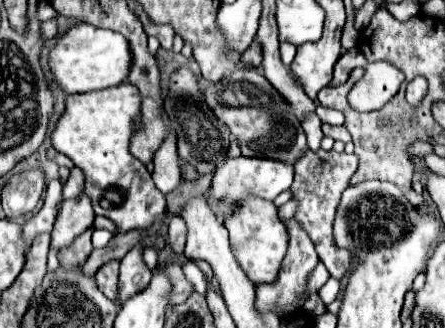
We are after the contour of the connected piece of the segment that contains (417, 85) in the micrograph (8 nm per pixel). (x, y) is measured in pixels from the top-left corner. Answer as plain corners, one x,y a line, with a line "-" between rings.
417,76
408,83
406,88
406,100
408,102
420,102
428,91
428,83
424,77

